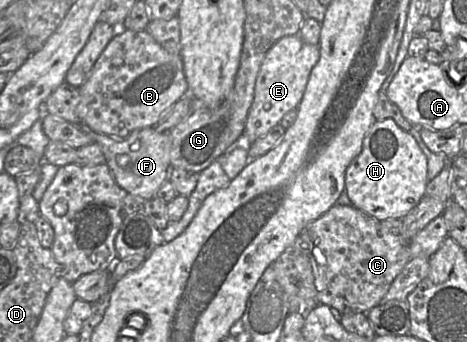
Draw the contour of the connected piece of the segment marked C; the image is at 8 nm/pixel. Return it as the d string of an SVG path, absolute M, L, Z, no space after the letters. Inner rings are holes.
M335 203L325 214L323 214L318 219L310 222L307 226L305 226L302 232L304 231L307 231L307 235L310 236L311 240L310 262L314 276L314 285L317 291L318 303L330 306L337 314L367 313L373 307L378 305L381 302L381 299L389 290L392 282L401 272L406 263L412 258L410 253L411 239L405 239L405 237L401 235L389 233L387 230L381 227L381 222L378 219L355 208L353 205L343 205Z

